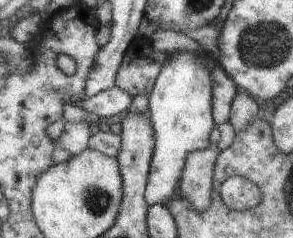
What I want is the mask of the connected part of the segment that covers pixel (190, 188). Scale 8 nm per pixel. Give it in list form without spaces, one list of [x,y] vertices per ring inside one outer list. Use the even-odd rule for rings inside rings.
[[[209,146],[186,158],[177,193],[197,213],[204,213],[211,206],[214,164],[219,152],[217,146]]]

